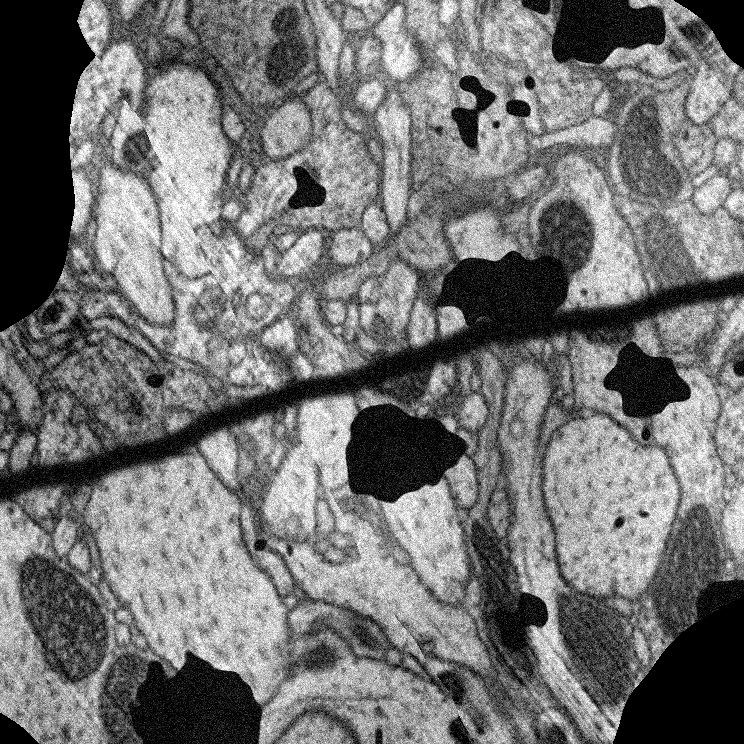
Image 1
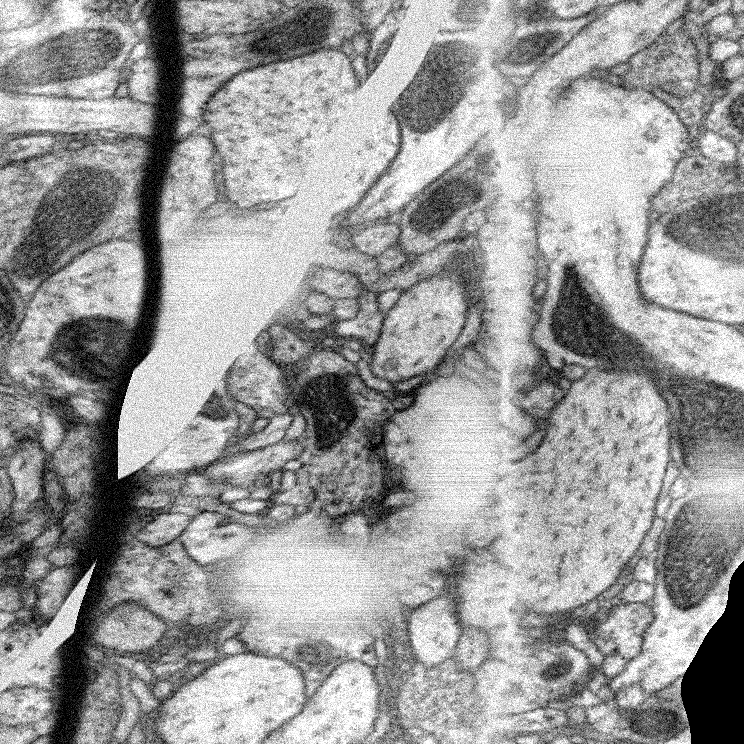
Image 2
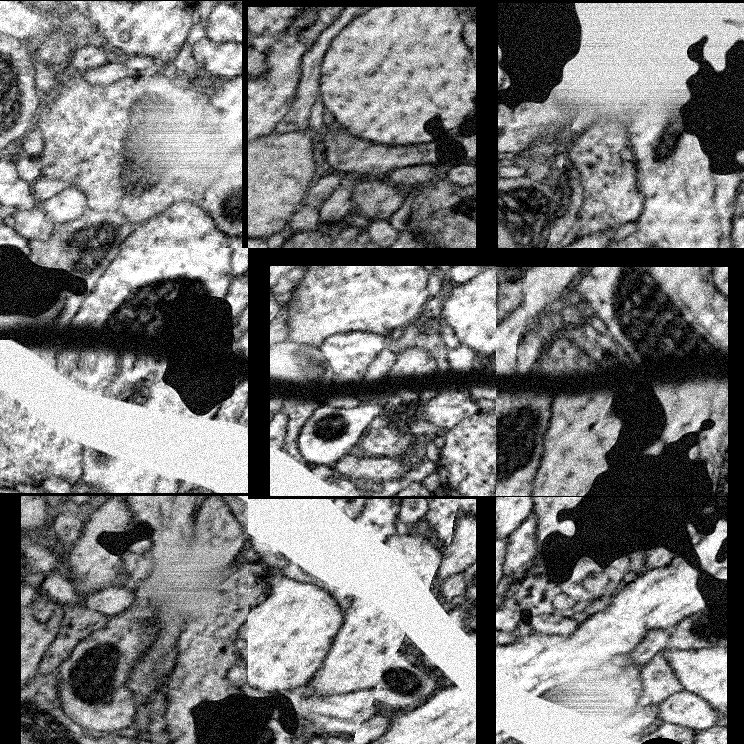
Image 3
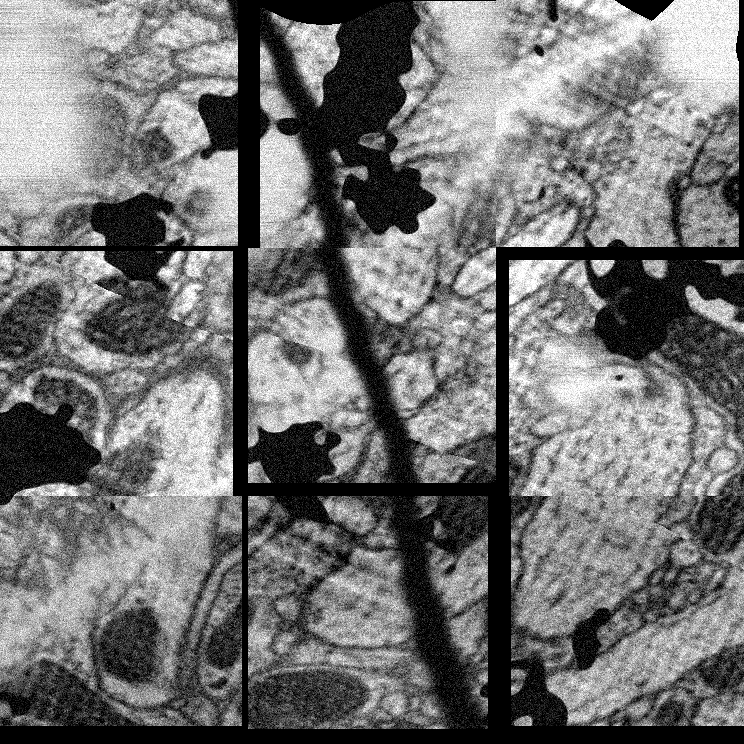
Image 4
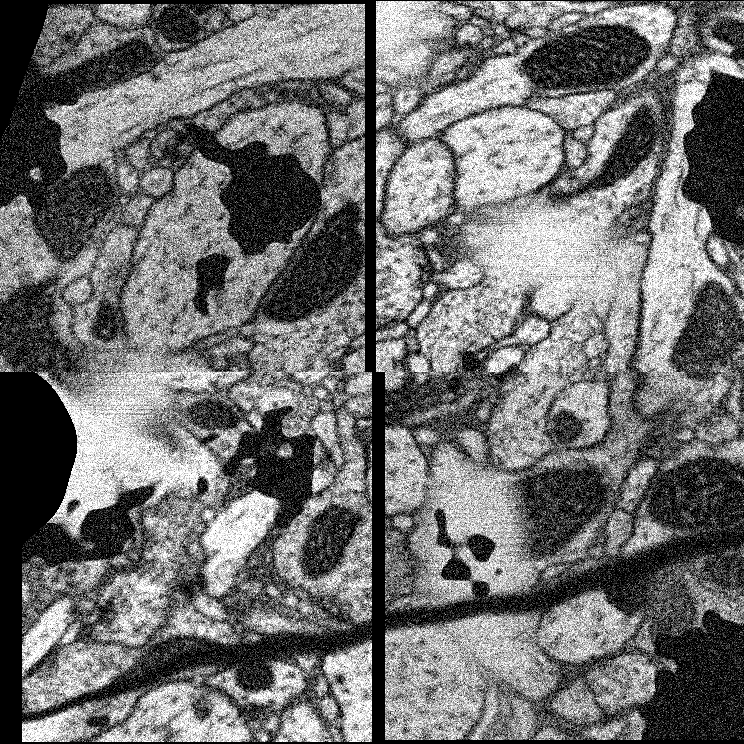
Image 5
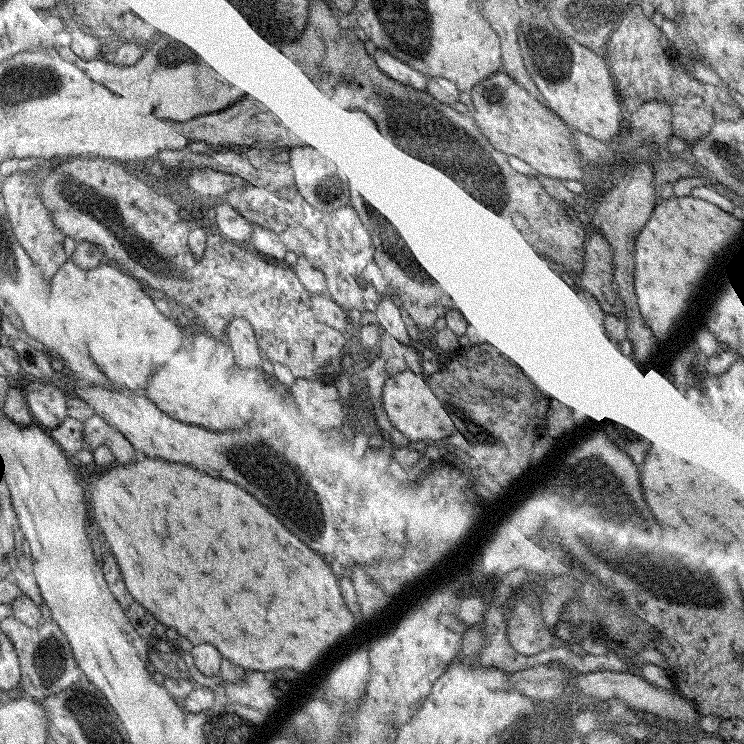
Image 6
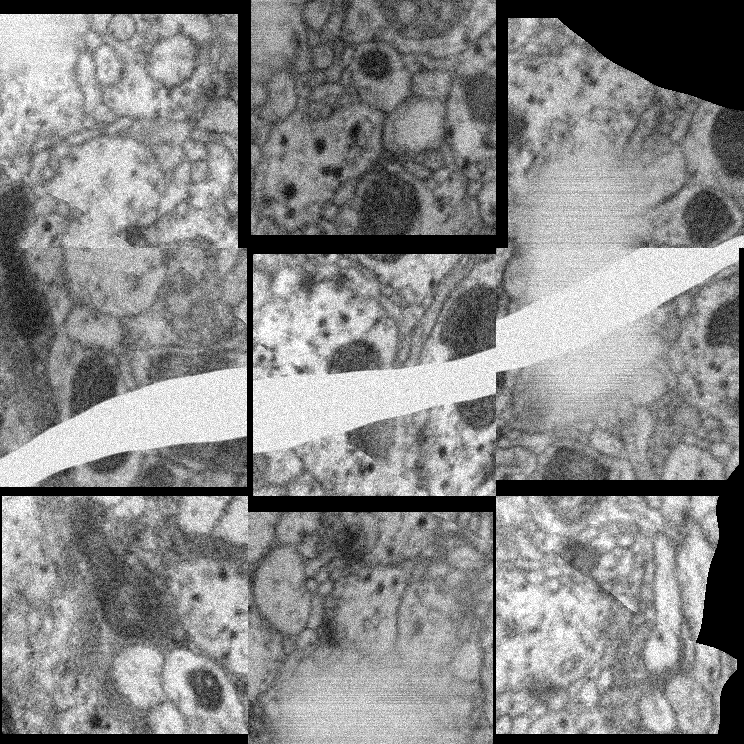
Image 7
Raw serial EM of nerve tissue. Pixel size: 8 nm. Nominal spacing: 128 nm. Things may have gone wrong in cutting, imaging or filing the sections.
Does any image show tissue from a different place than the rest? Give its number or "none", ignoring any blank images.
7

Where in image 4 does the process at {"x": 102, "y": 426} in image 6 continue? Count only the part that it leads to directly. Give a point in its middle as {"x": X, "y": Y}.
{"x": 465, "y": 632}

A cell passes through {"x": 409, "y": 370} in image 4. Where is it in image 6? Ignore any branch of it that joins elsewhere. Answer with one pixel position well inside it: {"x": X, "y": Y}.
{"x": 322, "y": 404}

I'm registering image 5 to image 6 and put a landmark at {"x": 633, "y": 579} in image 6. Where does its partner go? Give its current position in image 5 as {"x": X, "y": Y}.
{"x": 126, "y": 671}

